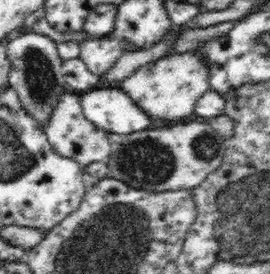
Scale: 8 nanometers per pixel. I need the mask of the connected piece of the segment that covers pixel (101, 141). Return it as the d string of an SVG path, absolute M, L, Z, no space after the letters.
M68 89L59 96L57 104L53 106L51 116L46 121L46 137L53 146L54 152L66 158L73 158L75 161L87 168L91 162L107 161L111 154L112 144L107 141L107 131L95 126L82 113L80 94Z

